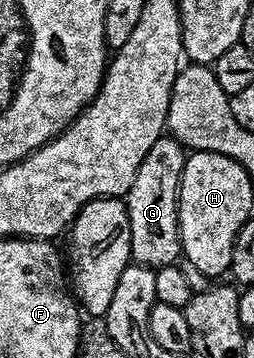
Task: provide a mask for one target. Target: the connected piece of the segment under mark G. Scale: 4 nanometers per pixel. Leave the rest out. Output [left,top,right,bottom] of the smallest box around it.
[126,135,186,269]

